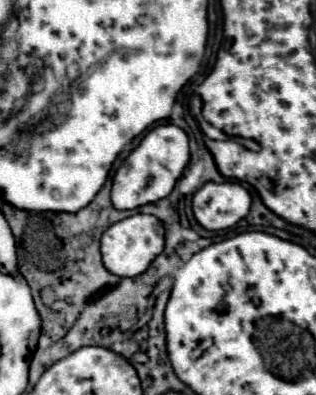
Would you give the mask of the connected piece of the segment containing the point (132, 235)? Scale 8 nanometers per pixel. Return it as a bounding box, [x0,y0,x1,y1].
[101,213,165,277]

